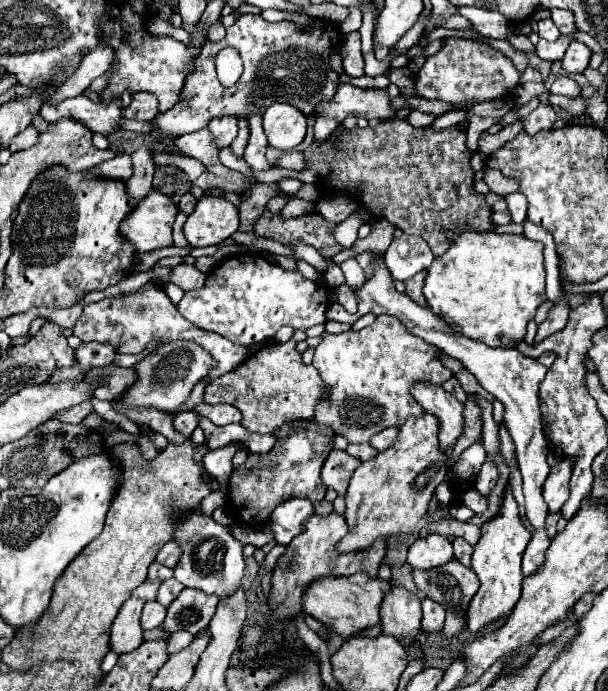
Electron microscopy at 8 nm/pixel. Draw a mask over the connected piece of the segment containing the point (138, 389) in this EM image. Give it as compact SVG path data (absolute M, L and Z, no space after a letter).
M173 341L159 345L145 359L133 365L133 371L137 375L135 383L129 385L129 389L125 389L125 393L111 403L111 407L115 413L125 413L125 409L141 409L141 407L155 407L165 413L175 413L187 401L191 389L213 365L215 361L195 343Z

